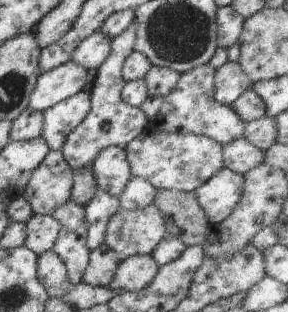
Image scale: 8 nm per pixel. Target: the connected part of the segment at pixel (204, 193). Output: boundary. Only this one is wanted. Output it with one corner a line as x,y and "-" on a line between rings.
222,168
193,191
211,226
222,223
237,209
242,197
243,183
242,175

